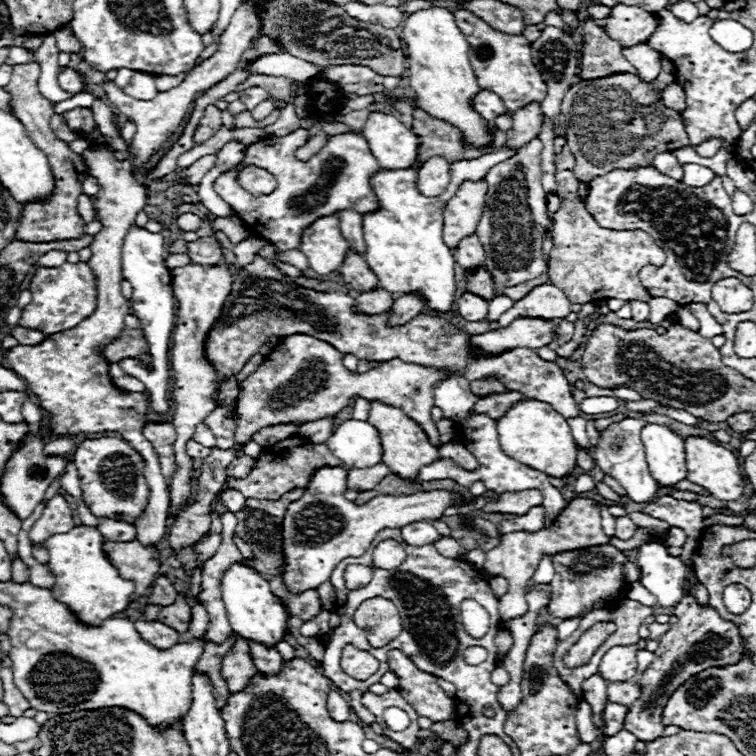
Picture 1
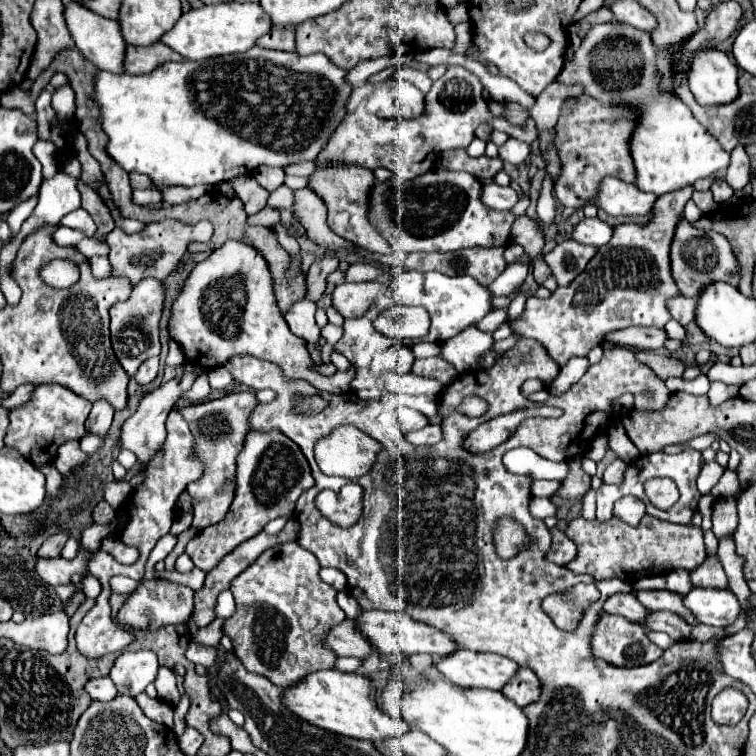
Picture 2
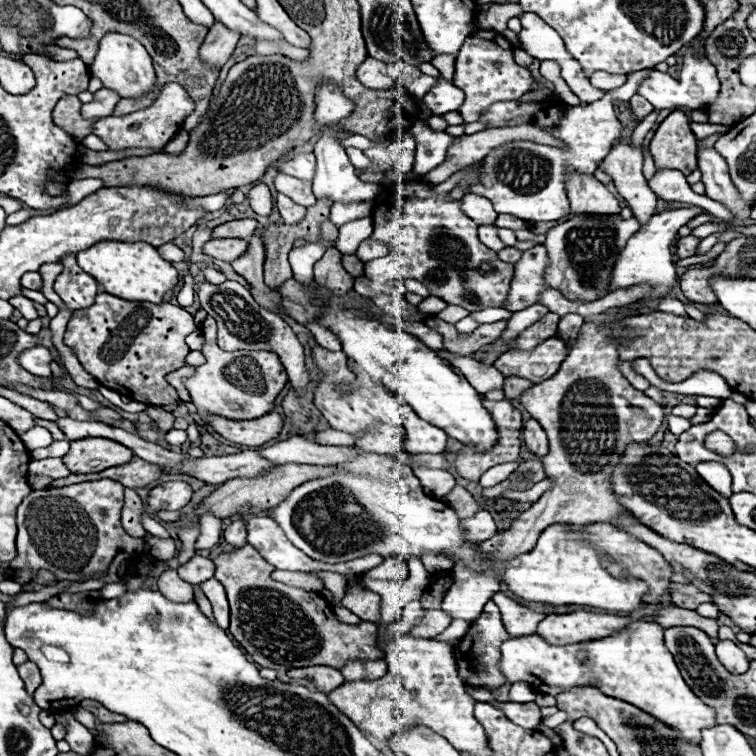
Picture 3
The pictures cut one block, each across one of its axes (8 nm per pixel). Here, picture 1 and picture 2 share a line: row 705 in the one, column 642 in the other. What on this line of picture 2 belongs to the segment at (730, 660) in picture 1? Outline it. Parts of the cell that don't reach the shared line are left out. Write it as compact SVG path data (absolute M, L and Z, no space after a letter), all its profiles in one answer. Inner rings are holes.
M612 614L600 616L598 624L594 626L592 638L590 638L590 650L600 660L606 660L608 664L614 664L618 668L634 668L634 666L650 664L662 656L662 648L652 644L638 624L634 624L622 616L612 616Z

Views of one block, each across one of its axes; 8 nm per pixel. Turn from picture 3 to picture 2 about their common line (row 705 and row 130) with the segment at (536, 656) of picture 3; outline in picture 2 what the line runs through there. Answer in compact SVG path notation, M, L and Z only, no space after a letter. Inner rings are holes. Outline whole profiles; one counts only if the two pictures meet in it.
M624 22L592 26L574 52L574 58L564 62L556 82L564 86L582 86L584 94L600 104L624 104L634 110L636 126L628 140L628 148L638 174L636 186L644 192L662 196L728 168L730 154L704 130L678 96L662 88L656 48L648 32Z

